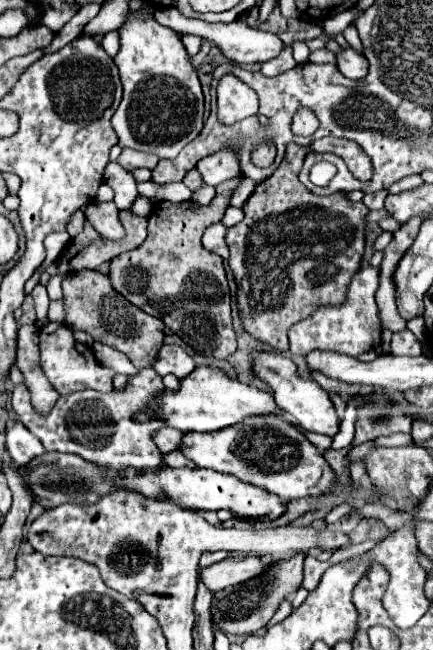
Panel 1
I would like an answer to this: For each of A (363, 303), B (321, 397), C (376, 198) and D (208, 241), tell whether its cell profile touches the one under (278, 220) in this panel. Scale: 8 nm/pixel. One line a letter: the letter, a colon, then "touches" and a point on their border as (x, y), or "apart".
A: touches (321, 306)
B: touches (277, 350)
C: touches (366, 204)
D: touches (227, 244)

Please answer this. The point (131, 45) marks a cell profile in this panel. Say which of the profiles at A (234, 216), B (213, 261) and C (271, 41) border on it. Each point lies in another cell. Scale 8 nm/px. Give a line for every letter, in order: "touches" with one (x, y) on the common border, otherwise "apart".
A: apart
B: apart
C: touches (164, 24)

